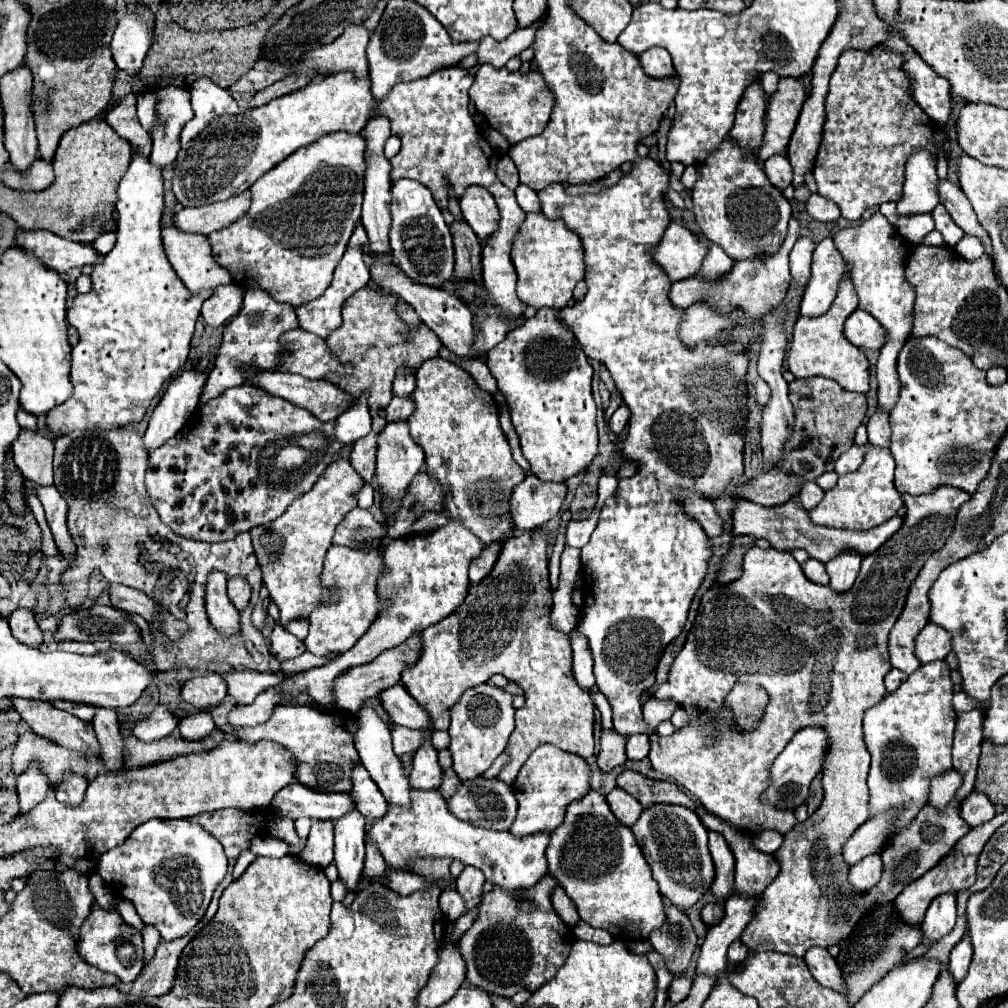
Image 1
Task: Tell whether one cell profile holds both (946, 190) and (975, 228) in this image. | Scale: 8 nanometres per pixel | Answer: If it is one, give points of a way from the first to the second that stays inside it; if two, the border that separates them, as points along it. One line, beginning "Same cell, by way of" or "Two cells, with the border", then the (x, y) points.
Same cell, by way of (965, 219)

